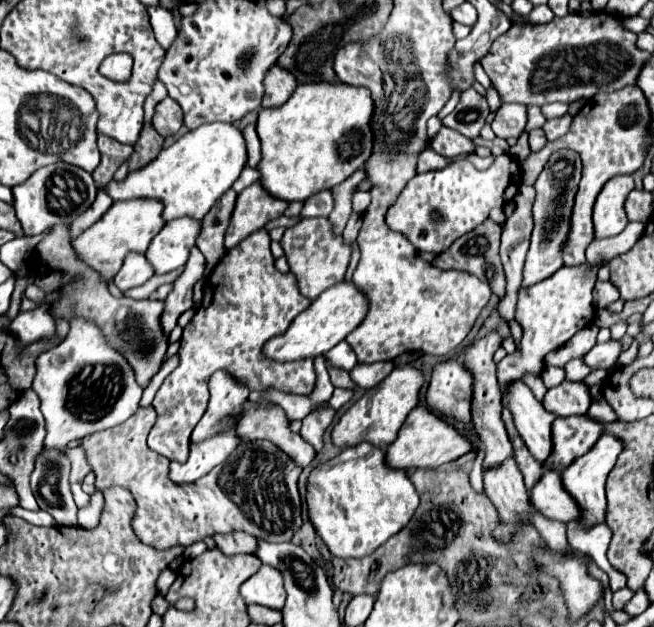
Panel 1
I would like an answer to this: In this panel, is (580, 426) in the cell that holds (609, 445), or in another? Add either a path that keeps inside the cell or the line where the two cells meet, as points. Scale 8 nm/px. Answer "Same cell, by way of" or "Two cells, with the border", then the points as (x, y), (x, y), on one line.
Two cells, with the border (560, 473), (560, 471), (563, 471), (565, 468), (568, 468), (578, 457), (581, 457), (583, 456), (583, 454), (586, 454), (604, 433)

